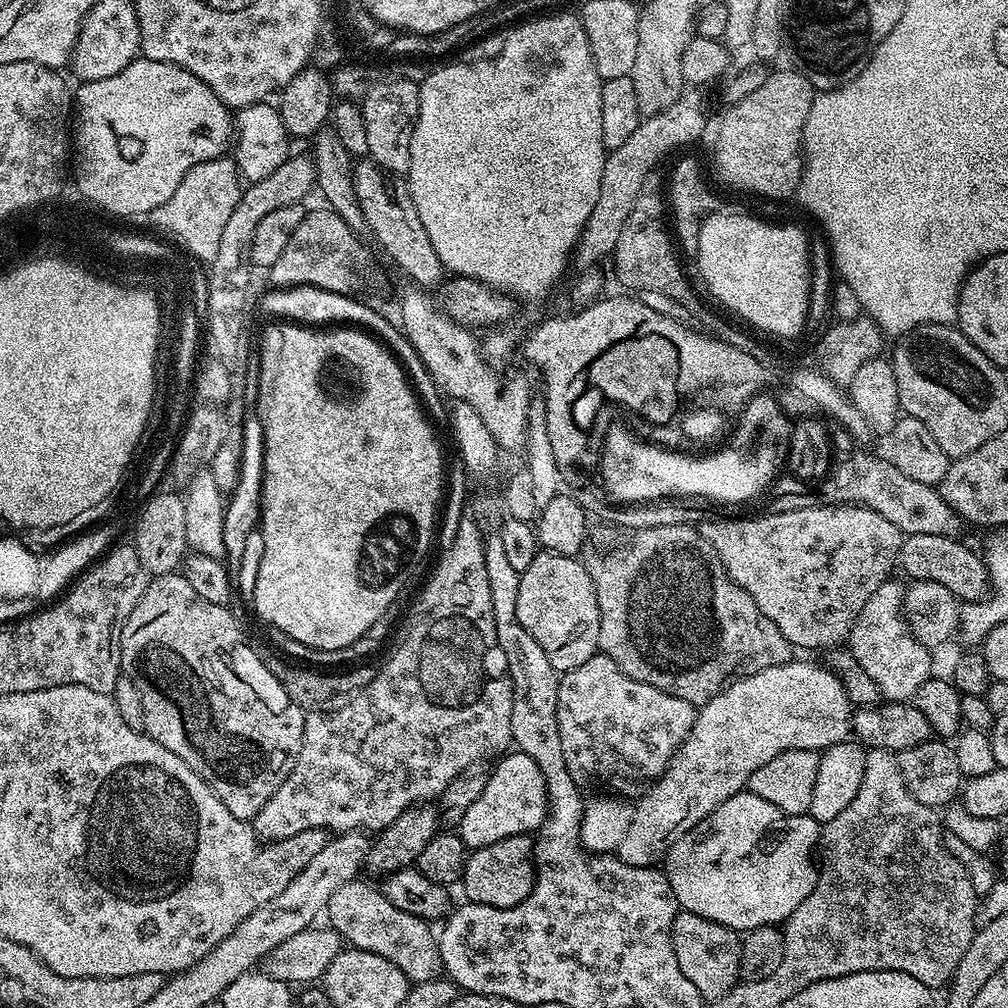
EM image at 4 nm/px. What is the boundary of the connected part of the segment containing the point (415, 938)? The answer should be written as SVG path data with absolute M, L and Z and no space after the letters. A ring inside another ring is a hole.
M364 878L345 882L330 894L327 916L327 923L343 941L353 948L373 952L394 962L412 984L435 980L441 975L440 946L433 925L414 914L398 910L398 906L389 902L377 885L375 888L367 884Z

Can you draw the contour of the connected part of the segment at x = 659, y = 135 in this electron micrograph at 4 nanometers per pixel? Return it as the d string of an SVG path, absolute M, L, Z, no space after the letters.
M688 90L675 100L672 105L661 112L645 115L640 121L638 130L622 142L622 146L611 149L604 157L602 170L602 186L598 190L598 202L594 202L594 210L584 223L580 235L580 243L576 245L574 264L580 270L592 270L600 259L611 257L616 251L618 234L622 234L622 226L626 226L626 218L630 218L630 210L634 210L634 202L649 179L648 171L663 156L671 154L675 148L684 148L692 144L704 132L708 124L708 104L700 90Z

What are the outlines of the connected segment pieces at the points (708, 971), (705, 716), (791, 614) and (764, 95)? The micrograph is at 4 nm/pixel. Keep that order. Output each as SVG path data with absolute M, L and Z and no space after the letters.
M677 911L672 923L672 945L674 946L674 958L678 958L678 966L682 974L694 982L698 994L702 994L705 1001L711 1002L725 996L733 986L741 979L740 959L742 958L742 936L737 929L727 928L710 918L702 918L693 912Z
M794 658L788 664L770 666L753 676L731 681L727 688L710 698L710 702L699 705L694 726L674 754L668 769L635 801L633 822L618 849L620 860L639 868L659 865L674 842L681 840L694 826L698 826L698 822L702 822L702 818L722 806L726 798L745 791L750 774L754 774L758 766L770 762L770 758L778 758L778 754L786 750L820 752L849 739L854 705L849 702L842 681L832 673L831 668L820 664Z
M817 502L812 508L786 510L782 514L764 512L759 515L752 516L749 520L712 520L712 518L708 518L699 525L698 531L702 534L702 538L706 538L706 542L710 542L710 546L718 554L722 566L728 571L729 578L738 586L742 586L742 590L746 590L746 594L750 594L750 598L754 598L758 610L762 610L762 614L766 614L766 618L770 618L770 622L774 622L774 626L778 626L778 630L782 630L782 634L786 634L788 641L797 649L821 648L821 650L827 650L843 645L852 632L858 614L862 614L862 606L866 606L866 602L870 599L870 594L874 594L874 590L878 590L878 586L882 586L882 582L886 582L893 575L900 558L902 533L897 526L888 522L886 518L882 518L881 514L854 503L830 505Z
M795 70L773 71L758 90L733 103L716 132L716 172L724 184L768 200L797 195L804 173L804 127L814 89Z

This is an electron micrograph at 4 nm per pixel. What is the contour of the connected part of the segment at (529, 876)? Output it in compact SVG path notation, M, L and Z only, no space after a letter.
M527 835L502 838L502 842L490 842L490 846L475 849L464 861L463 899L474 904L495 908L518 906L518 902L528 897L535 881L533 837Z

